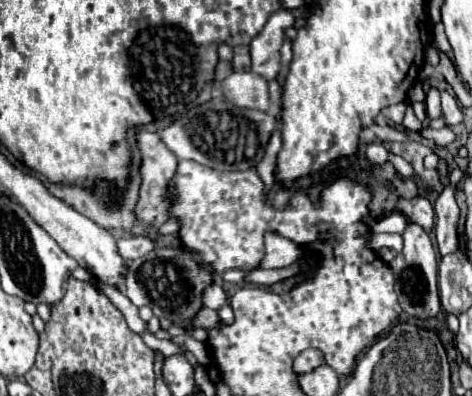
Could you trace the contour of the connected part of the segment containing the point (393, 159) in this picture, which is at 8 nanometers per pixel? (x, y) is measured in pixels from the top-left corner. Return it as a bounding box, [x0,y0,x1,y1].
[390,153,414,177]

